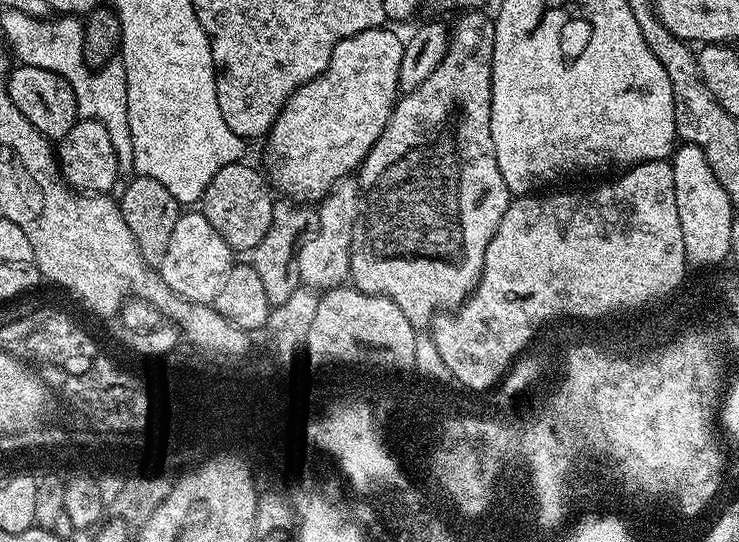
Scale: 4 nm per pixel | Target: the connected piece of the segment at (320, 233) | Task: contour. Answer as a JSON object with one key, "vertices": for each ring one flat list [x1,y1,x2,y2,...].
{"vertices":[[352,178,334,185,332,191,319,201,314,212,314,227,296,253,296,272,303,287,327,290,341,287,349,279,350,242,354,238,354,222,359,209,360,185]]}

